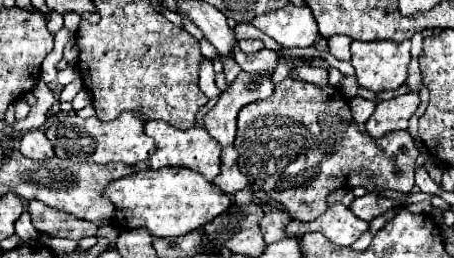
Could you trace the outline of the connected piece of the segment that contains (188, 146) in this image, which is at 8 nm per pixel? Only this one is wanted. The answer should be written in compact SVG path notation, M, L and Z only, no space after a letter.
M149 120L145 124L145 134L155 140L155 154L147 160L149 168L159 170L159 168L169 168L169 166L181 166L181 168L189 168L189 170L203 174L209 182L213 182L213 178L219 174L221 146L213 136L205 134L203 128L193 126L189 130L179 130L179 128L169 126L167 122Z

